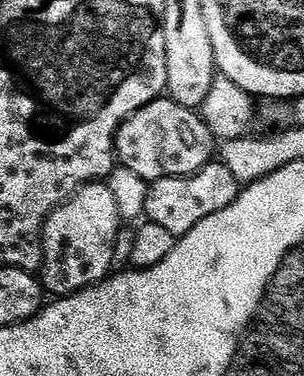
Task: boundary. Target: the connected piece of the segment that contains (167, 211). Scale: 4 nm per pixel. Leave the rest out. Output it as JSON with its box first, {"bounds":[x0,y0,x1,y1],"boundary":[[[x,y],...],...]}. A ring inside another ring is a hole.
{"bounds":[144,160,241,238],"boundary":[[[212,160],[201,171],[188,177],[166,177],[160,181],[148,184],[148,198],[145,199],[144,214],[146,220],[158,223],[170,231],[175,238],[184,237],[201,219],[209,219],[209,215],[217,215],[217,211],[225,211],[237,200],[241,186],[237,179],[233,179],[229,167],[225,167],[222,160]]]}

